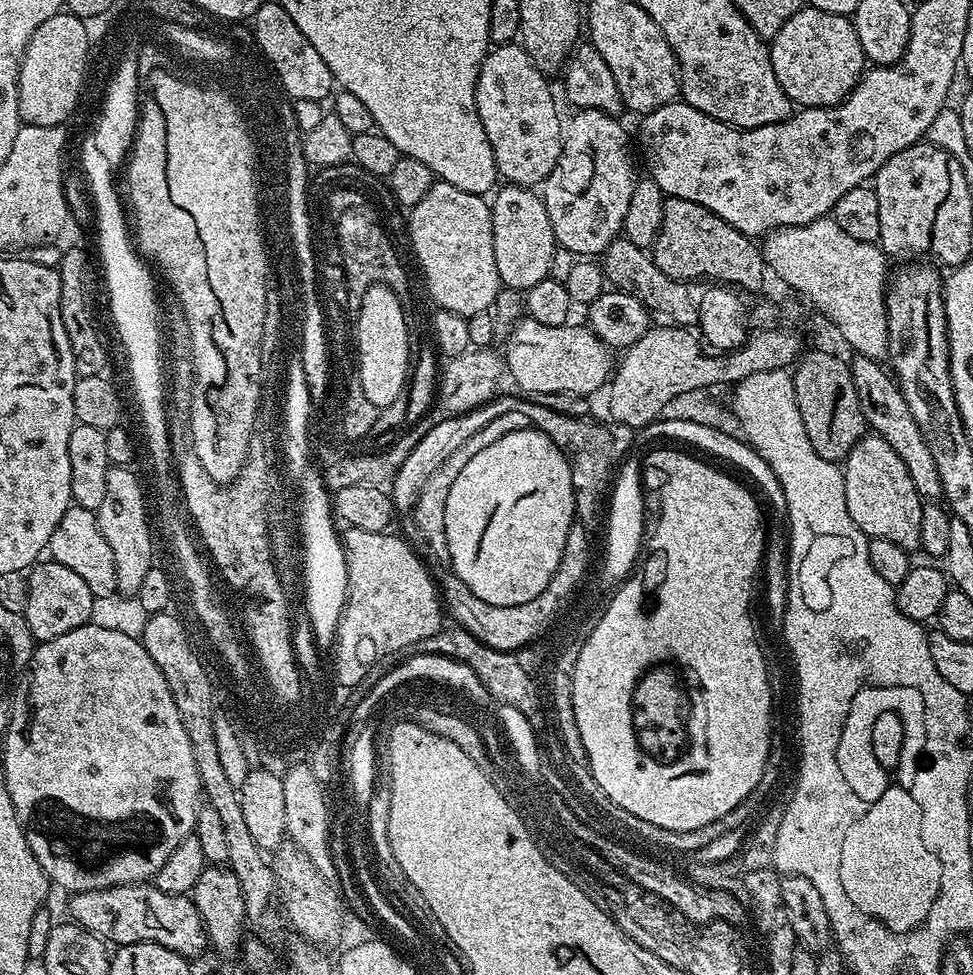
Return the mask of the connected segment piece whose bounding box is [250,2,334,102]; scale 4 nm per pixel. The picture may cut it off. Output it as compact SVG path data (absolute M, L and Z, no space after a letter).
M266 2L256 11L256 15L250 24L251 31L255 35L256 45L264 56L265 61L276 71L276 80L285 93L293 101L318 100L327 101L333 95L334 81L332 72L322 62L322 54L310 46L306 34L294 26L294 18L286 14L286 10L279 2Z

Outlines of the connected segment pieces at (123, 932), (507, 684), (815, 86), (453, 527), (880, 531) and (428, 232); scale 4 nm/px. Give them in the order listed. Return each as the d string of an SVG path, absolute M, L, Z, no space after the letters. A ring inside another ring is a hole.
M141 882L89 892L73 892L69 900L72 900L68 904L68 912L72 915L69 917L109 945L154 942L189 958L195 958L203 948L209 947L208 930L192 899L187 895L166 894L158 890L155 883Z
M441 627L439 632L430 634L430 638L422 638L422 642L414 642L411 651L417 656L445 656L470 666L470 670L477 675L483 691L488 691L496 702L506 707L513 707L526 717L535 717L535 712L540 708L540 696L536 693L534 682L536 680L532 674L522 670L516 655L511 652L494 650L490 646L478 642L478 638L474 638L474 634L470 634L462 627L451 627Z
M802 7L793 14L778 30L778 34L771 37L770 62L774 66L774 78L782 86L782 90L792 100L793 105L800 108L833 108L842 103L850 95L857 84L861 83L866 71L866 57L862 50L862 42L858 42L856 27L852 25L849 17L838 14L826 14L826 10Z
M528 427L506 434L505 437L498 439L498 442L494 442L493 445L486 447L486 450L482 450L480 454L470 459L470 462L463 467L462 474L455 479L450 494L447 495L442 544L446 552L448 548L448 556L452 559L451 571L456 572L458 578L462 578L462 582L466 582L466 586L470 586L470 590L474 594L478 594L478 598L482 598L482 602L490 602L490 606L518 606L522 602L530 602L530 598L538 598L538 594L542 594L542 590L546 590L546 586L551 582L552 575L560 569L560 559L564 553L566 538L577 519L577 499L576 491L572 488L572 471L568 460L546 433L540 432L534 427Z
M875 434L864 435L843 461L842 471L846 510L850 510L854 526L869 538L890 538L890 542L898 542L905 550L919 549L924 504L914 486L914 478L906 470L906 462L902 462L890 442Z
M443 182L433 183L432 189L407 213L408 240L412 243L412 252L420 263L420 272L424 275L424 284L432 295L436 308L445 308L459 316L473 316L486 312L496 302L501 290L498 278L498 265L494 262L494 234L492 233L492 210L484 196L458 190Z

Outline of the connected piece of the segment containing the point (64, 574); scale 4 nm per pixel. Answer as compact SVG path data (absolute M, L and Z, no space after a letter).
M40 562L27 573L28 597L24 600L22 615L28 623L33 641L53 640L93 619L92 604L94 597L90 586L74 574L74 570L66 570L66 566L55 562Z

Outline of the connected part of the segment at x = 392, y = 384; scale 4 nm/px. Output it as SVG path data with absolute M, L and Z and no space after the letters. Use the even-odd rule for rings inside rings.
M384 284L370 286L362 298L361 306L354 316L357 340L363 356L360 369L362 390L366 398L382 409L398 394L406 391L410 375L410 352L408 356L408 320L404 317L404 304L392 288Z

